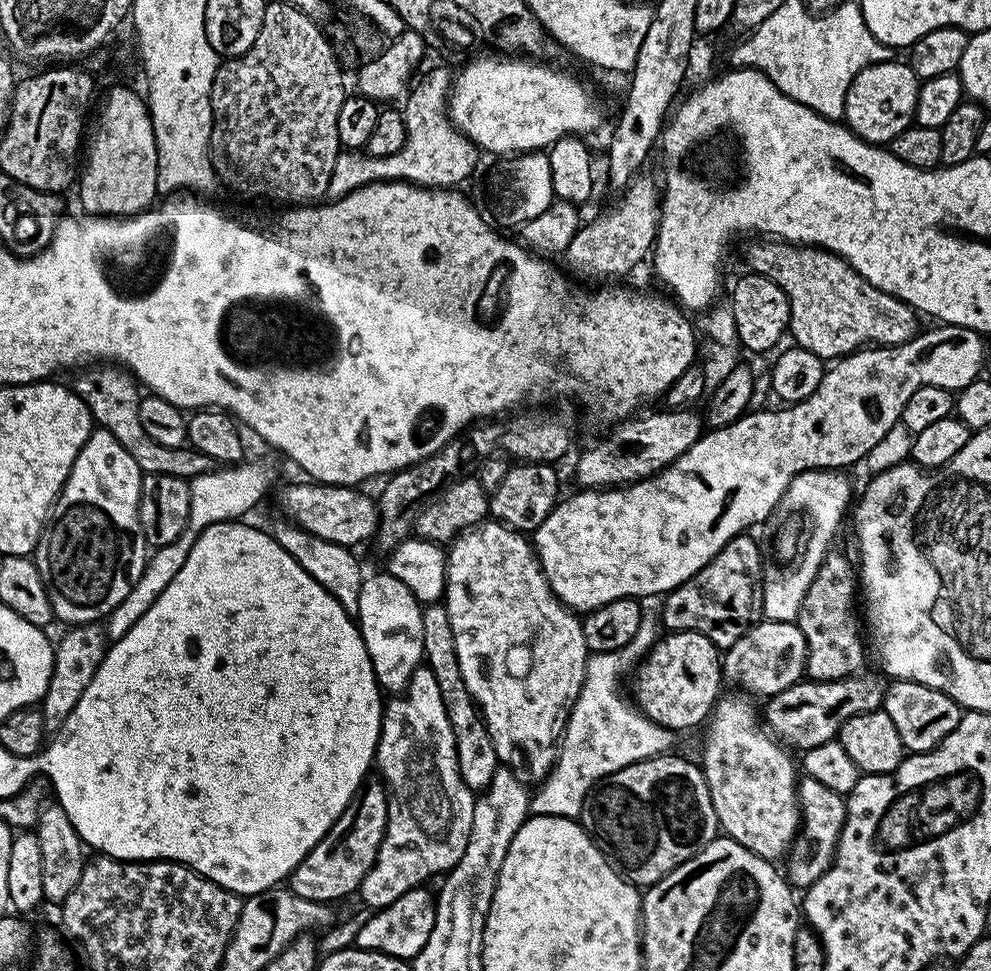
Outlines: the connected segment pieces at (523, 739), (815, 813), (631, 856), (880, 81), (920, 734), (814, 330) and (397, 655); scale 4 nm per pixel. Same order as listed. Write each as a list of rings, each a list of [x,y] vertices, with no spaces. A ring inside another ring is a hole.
[[[491,518],[474,528],[461,532],[455,540],[451,541],[446,552],[446,583],[443,604],[445,610],[448,611],[446,628],[449,633],[452,631],[452,644],[456,647],[456,664],[460,667],[461,678],[464,679],[463,691],[467,692],[478,705],[483,722],[488,727],[488,733],[494,742],[494,750],[501,765],[511,768],[525,782],[531,782],[531,780],[536,780],[535,782],[543,781],[556,762],[557,751],[561,743],[561,736],[564,735],[564,729],[567,726],[568,715],[571,714],[575,699],[578,698],[579,690],[582,688],[583,676],[586,674],[590,653],[586,646],[581,617],[552,592],[552,588],[540,567],[540,561],[537,559],[536,549],[530,543],[529,537],[525,533],[516,532],[513,528],[508,528],[500,523],[499,520]],[[484,652],[496,659],[496,669],[493,672],[486,673],[485,676]]]
[[[801,775],[796,785],[796,796],[800,799],[800,830],[788,849],[786,879],[793,889],[807,890],[811,884],[822,878],[824,871],[832,864],[836,843],[844,825],[845,797],[830,790],[823,782]]]
[[[672,755],[650,757],[610,774],[598,781],[582,802],[580,827],[609,864],[637,886],[657,884],[718,835],[703,767]]]
[[[899,58],[883,60],[881,64],[866,66],[850,82],[850,90],[846,90],[846,102],[844,103],[843,123],[847,124],[849,130],[860,140],[877,146],[888,146],[894,137],[902,134],[902,130],[912,127],[916,119],[916,103],[920,93],[921,79],[914,74],[911,63],[904,64]]]
[[[892,680],[885,687],[882,711],[890,714],[898,734],[902,734],[902,742],[909,753],[931,752],[958,726],[962,709],[954,698],[950,698],[942,690],[922,686],[913,680]]]
[[[764,238],[761,239],[761,244],[752,244],[745,250],[744,256],[748,259],[748,268],[751,271],[756,272],[760,276],[770,278],[770,282],[774,282],[778,286],[782,286],[782,290],[786,294],[786,298],[790,302],[790,318],[788,319],[788,332],[790,336],[793,336],[795,347],[804,348],[810,354],[819,356],[821,360],[825,362],[835,361],[841,356],[846,356],[850,352],[857,351],[865,346],[891,346],[894,344],[905,344],[907,340],[912,339],[917,335],[918,327],[916,328],[916,319],[918,319],[918,313],[915,308],[911,308],[904,300],[899,300],[897,296],[891,296],[886,294],[882,290],[878,290],[870,282],[866,282],[866,278],[862,278],[855,272],[852,267],[845,262],[840,256],[837,256],[834,252],[827,252],[825,248],[814,248],[811,246],[805,246],[803,244],[789,244],[787,242],[781,242],[776,238]]]
[[[380,570],[371,576],[365,575],[360,593],[358,594],[358,610],[354,613],[355,619],[358,621],[360,636],[364,639],[366,650],[370,654],[370,662],[372,669],[376,675],[376,683],[381,689],[388,694],[399,694],[408,687],[410,678],[414,674],[416,668],[421,667],[426,651],[424,643],[424,622],[425,613],[422,611],[422,605],[417,600],[415,594],[406,586],[406,582],[402,582],[398,578],[394,578],[387,570]]]

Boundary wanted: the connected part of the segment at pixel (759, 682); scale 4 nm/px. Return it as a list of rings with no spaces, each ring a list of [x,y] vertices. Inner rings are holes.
[[[761,618],[723,653],[722,676],[727,683],[729,680],[732,684],[741,684],[745,693],[767,698],[797,683],[805,675],[807,658],[806,638],[799,624]]]

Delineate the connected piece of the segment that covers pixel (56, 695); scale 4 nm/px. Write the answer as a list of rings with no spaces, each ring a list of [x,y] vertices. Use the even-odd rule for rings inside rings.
[[[99,623],[77,624],[67,629],[68,633],[59,641],[55,641],[54,670],[50,674],[50,686],[46,686],[46,694],[38,707],[42,714],[45,733],[54,734],[70,718],[70,710],[78,706],[78,698],[82,698],[82,690],[90,686],[90,678],[94,678],[94,670],[102,662],[106,651],[106,632]]]

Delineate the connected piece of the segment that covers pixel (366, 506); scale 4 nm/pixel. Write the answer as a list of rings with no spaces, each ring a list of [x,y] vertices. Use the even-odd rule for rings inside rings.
[[[304,483],[308,484],[288,484],[280,492],[281,513],[287,519],[310,534],[318,534],[318,538],[326,538],[326,542],[338,542],[347,548],[373,539],[380,521],[380,509],[373,497],[371,500],[360,492],[364,490],[347,484]]]

